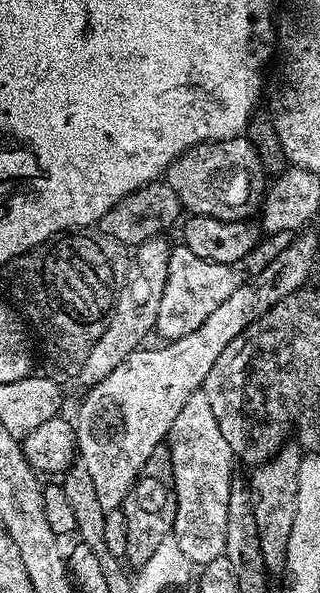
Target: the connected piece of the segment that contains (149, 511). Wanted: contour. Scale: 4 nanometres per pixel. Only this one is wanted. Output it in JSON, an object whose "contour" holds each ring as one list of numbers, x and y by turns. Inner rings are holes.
{"contour":[[165,443,156,447,152,455,148,455,148,463,140,471,134,481,134,486,128,491,121,508,124,523,128,523,128,541,125,560,131,566,137,567,145,563,160,547,162,538,174,528,176,519,176,491,172,475,172,455]]}

